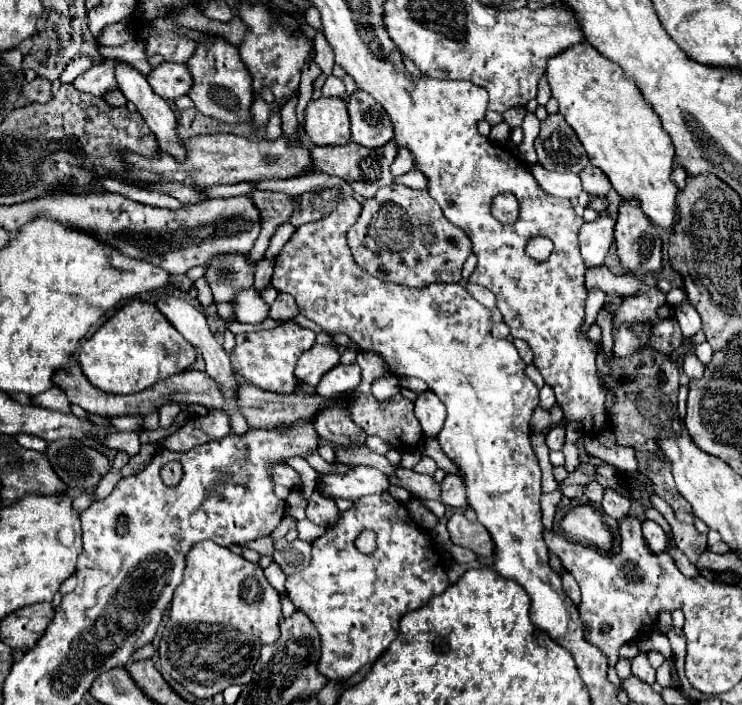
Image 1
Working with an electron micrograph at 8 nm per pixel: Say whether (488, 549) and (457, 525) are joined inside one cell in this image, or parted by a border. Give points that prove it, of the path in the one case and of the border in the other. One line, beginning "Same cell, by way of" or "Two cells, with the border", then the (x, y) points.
Same cell, by way of (466, 540)

